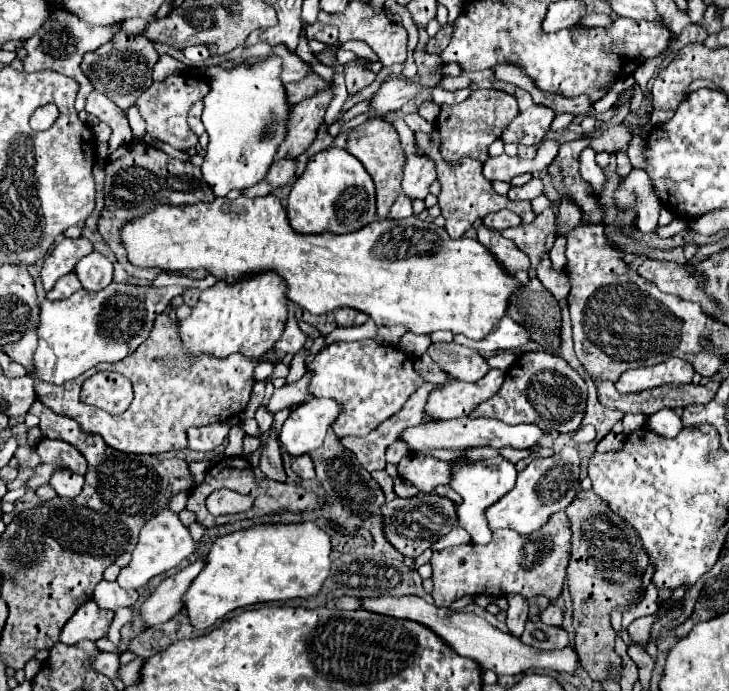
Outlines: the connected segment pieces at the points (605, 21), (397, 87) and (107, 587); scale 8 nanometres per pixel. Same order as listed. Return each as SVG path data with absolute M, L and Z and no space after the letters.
M594 14L594 16L588 16L588 18L584 18L580 24L586 24L586 26L606 26L606 28L610 28L612 26L612 18L610 16L598 16L598 14Z
M386 80L380 90L372 96L372 108L378 114L386 114L392 110L402 108L408 100L412 100L416 94L422 92L422 86L418 82L408 82L408 80Z
M102 580L102 582L98 582L98 586L94 590L94 600L98 602L100 608L118 610L124 606L132 606L138 600L138 592L136 590L124 590L118 582Z

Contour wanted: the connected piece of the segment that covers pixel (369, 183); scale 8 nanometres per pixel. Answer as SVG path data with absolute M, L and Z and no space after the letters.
M328 148L310 158L288 196L288 220L300 234L350 234L376 220L374 180L348 150Z

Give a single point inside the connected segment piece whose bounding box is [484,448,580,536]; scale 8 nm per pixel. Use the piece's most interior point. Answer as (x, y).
(547, 485)

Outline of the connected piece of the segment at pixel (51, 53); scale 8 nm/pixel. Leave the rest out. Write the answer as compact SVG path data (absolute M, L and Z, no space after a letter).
M56 10L50 20L46 20L46 28L42 28L42 32L38 32L38 36L32 36L24 42L24 48L28 52L26 60L24 60L24 72L38 72L38 70L56 70L64 76L74 78L80 84L78 90L78 98L76 98L76 110L84 110L84 100L86 96L94 90L90 80L86 80L86 76L80 72L80 62L82 56L102 44L106 44L108 40L112 40L114 30L110 26L88 26L86 22L78 20L74 14L70 12L62 12Z

